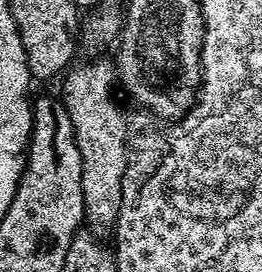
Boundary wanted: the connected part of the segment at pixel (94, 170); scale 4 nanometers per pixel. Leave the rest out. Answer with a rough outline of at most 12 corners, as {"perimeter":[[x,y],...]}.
{"perimeter":[[109,58],[65,72],[85,226],[113,236],[126,116]]}

